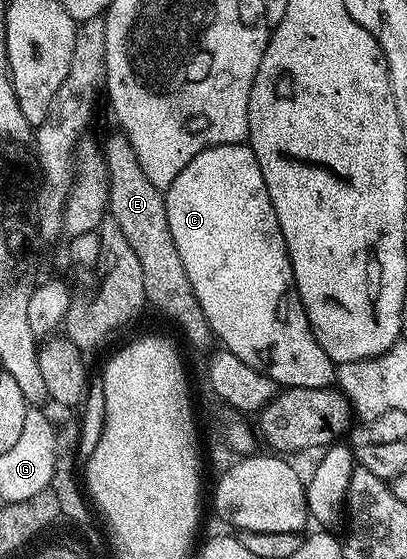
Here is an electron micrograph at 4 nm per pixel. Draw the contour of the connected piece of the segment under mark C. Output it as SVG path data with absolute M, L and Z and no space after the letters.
M229 143L228 145L216 145L196 153L184 169L180 169L180 177L172 181L170 188L164 192L166 197L166 212L168 213L168 229L172 229L172 241L176 241L176 249L180 253L180 261L184 261L184 269L188 273L188 281L192 281L192 289L196 293L196 301L200 301L200 309L204 309L204 317L208 321L211 332L219 339L221 346L231 351L244 365L252 365L260 373L264 373L276 385L287 387L316 387L329 388L336 379L336 364L333 359L324 353L320 341L310 328L308 317L304 313L304 307L298 296L298 290L294 284L294 270L288 257L288 249L284 241L284 233L278 224L276 209L272 209L272 197L268 197L268 185L264 185L264 173L260 173L260 165L252 153L252 149L246 143Z

